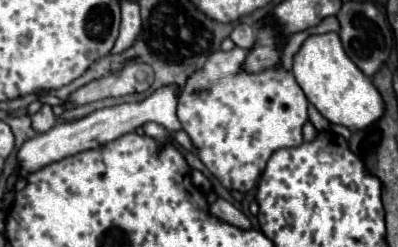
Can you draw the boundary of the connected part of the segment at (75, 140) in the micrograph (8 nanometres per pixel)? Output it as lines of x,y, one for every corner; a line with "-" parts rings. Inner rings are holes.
164,86
142,102
130,102
130,104
118,104
118,106
102,108
102,110
96,110
96,112
76,120
76,122
56,124
52,130
44,132
44,134
38,134
32,140
24,142
24,146
18,152
20,174
26,176
28,172
34,172
34,170
38,170
46,164
58,162
66,156
72,156
72,154
78,154
78,152
84,152
84,150
100,148
102,144
108,144
108,142
120,138
122,134
134,132
144,122
156,122
156,124
162,124
170,132
178,132
178,130
182,130
182,124
176,118
176,98
178,98
178,90
174,86

